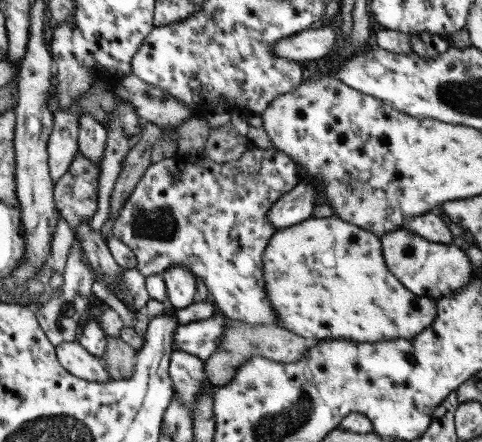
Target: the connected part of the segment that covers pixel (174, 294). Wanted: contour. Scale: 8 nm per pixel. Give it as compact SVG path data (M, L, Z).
M172 265L161 273L162 281L166 287L167 303L174 309L184 309L195 300L195 277L182 265Z

